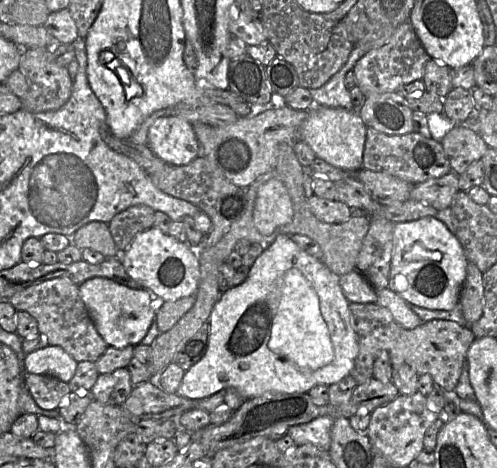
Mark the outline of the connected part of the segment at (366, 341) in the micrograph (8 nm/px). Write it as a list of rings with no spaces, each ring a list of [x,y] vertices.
[[[350,303],[349,308],[358,337],[358,355],[351,372],[351,376],[357,384],[363,384],[374,377],[373,365],[376,357],[380,352],[387,352],[391,362],[394,364],[408,364],[418,375],[431,375],[435,384],[445,391],[455,389],[466,363],[468,349],[476,339],[469,327],[461,326],[449,320],[429,320],[414,329],[405,329],[394,320],[388,309],[376,303]]]

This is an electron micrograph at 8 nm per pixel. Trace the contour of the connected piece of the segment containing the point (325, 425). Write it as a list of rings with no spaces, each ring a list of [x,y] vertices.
[[[321,416],[308,423],[291,426],[287,434],[296,445],[312,444],[322,450],[329,451],[334,420],[328,416]]]

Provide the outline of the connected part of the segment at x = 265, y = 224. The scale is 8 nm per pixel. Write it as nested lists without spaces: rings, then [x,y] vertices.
[[[272,177],[258,191],[253,208],[253,224],[257,231],[268,236],[293,219],[291,198],[284,183]]]

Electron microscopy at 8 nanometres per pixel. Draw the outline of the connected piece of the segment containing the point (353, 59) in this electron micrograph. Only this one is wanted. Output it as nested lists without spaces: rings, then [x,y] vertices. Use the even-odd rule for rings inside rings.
[[[355,47],[342,68],[328,82],[319,88],[311,89],[310,94],[316,107],[343,108],[354,110],[349,90],[345,86],[345,76],[364,55]]]

